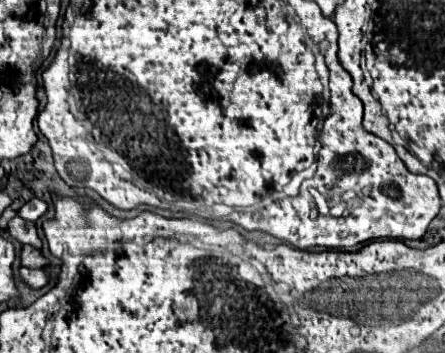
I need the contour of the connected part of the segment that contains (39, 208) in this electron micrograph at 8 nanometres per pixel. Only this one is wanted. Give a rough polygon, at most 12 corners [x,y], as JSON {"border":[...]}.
{"border":[[33,198],[19,216],[37,222],[47,212],[45,200]]}

